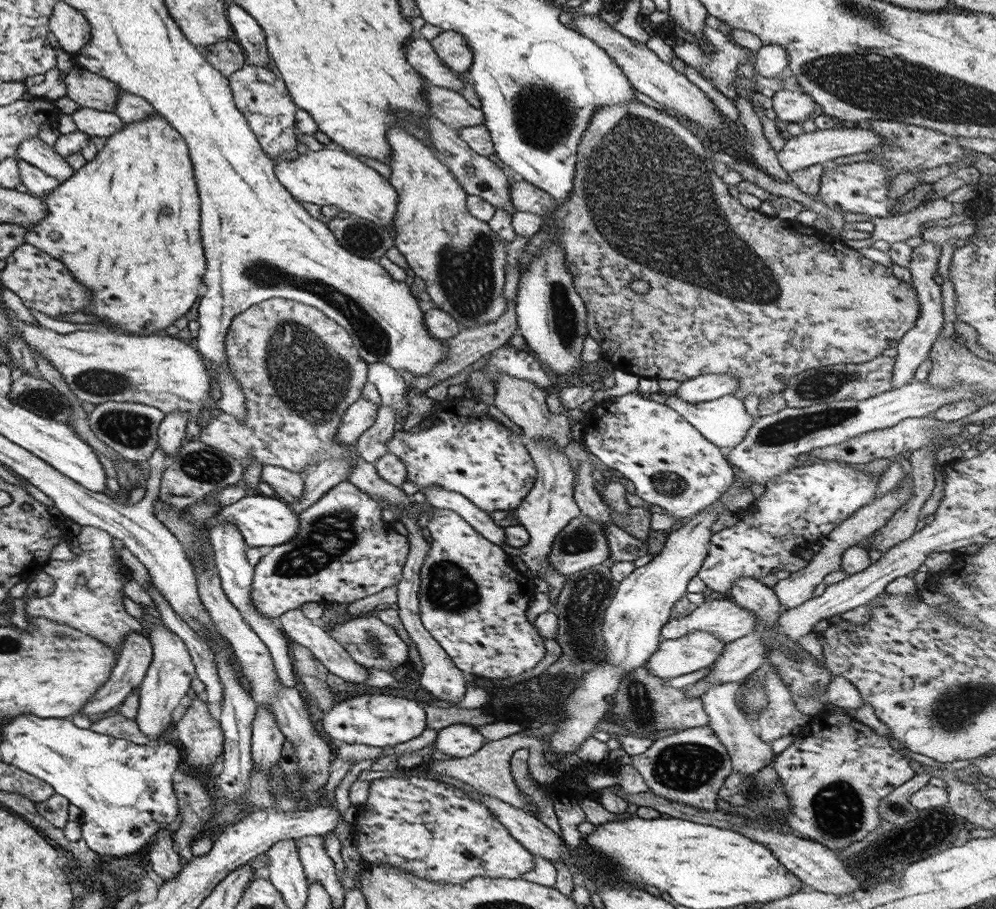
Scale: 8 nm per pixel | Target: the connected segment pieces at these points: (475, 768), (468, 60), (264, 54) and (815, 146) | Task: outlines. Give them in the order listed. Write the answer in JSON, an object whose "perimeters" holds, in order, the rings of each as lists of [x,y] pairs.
{"perimeters":[[[[558,722],[555,724],[544,723],[542,727],[537,730],[527,729],[518,734],[512,734],[512,736],[506,736],[499,740],[487,740],[484,746],[472,756],[446,760],[434,759],[432,765],[430,765],[430,770],[438,772],[438,774],[447,774],[448,776],[452,776],[452,778],[457,778],[462,782],[466,782],[466,784],[470,784],[472,788],[482,792],[484,795],[496,797],[516,808],[521,808],[526,811],[526,813],[532,814],[532,810],[522,802],[520,790],[518,790],[518,786],[516,786],[516,782],[514,782],[510,772],[510,758],[512,758],[512,754],[514,754],[516,750],[528,748],[529,757],[527,763],[529,772],[533,778],[546,789],[559,785],[564,778],[564,773],[546,764],[543,755],[543,744],[545,742],[540,740],[542,736],[549,736],[559,725]]],[[[443,31],[431,42],[431,46],[442,59],[442,63],[448,65],[454,72],[466,73],[472,66],[474,60],[472,50],[466,38],[458,32]]],[[[235,3],[230,5],[227,12],[232,31],[236,33],[236,38],[240,41],[240,46],[247,58],[246,65],[256,65],[270,69],[271,58],[265,44],[262,27],[246,10]]],[[[836,126],[830,129],[819,129],[814,132],[804,132],[798,136],[792,136],[786,140],[784,147],[777,153],[778,162],[786,172],[796,172],[814,164],[825,164],[835,158],[858,154],[859,152],[876,149],[878,145],[884,145],[884,138],[876,132],[862,128],[841,128]]]]}

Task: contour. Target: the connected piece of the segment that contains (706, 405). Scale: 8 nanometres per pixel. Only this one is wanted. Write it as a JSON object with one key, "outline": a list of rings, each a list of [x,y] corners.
{"outline":[[[663,393],[663,395],[666,398],[666,405],[680,413],[680,416],[687,420],[698,432],[701,432],[706,440],[709,440],[724,452],[732,450],[737,444],[740,444],[749,432],[749,428],[756,422],[748,414],[743,399],[736,398],[734,394],[727,394],[716,400],[696,402],[696,404],[682,402],[682,398],[678,398],[675,393]]]}

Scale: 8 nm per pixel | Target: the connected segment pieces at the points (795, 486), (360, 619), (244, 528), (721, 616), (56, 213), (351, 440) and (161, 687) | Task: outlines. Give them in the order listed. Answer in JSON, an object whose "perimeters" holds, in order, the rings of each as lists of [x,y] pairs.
{"perimeters":[[[[823,460],[822,463],[818,462],[803,469],[792,468],[789,472],[777,476],[775,480],[767,480],[764,494],[760,494],[753,501],[754,503],[750,503],[748,509],[739,511],[739,520],[734,526],[711,534],[708,555],[697,574],[706,583],[707,588],[714,592],[727,593],[733,588],[732,584],[736,580],[746,578],[746,576],[759,579],[771,573],[774,568],[788,570],[791,573],[802,570],[808,564],[802,564],[806,560],[802,560],[796,554],[798,548],[808,548],[810,544],[818,542],[822,536],[829,536],[847,520],[848,516],[874,501],[878,494],[880,480],[882,480],[880,476],[847,467],[845,462]]],[[[356,616],[342,623],[331,622],[329,626],[331,627],[329,636],[334,637],[350,653],[354,661],[365,667],[394,672],[408,659],[408,644],[404,634],[401,631],[397,632],[394,626],[384,624],[377,616]]],[[[253,493],[224,507],[222,511],[217,512],[217,516],[212,520],[211,525],[215,526],[219,522],[233,522],[235,526],[238,526],[248,547],[274,547],[286,544],[292,538],[296,538],[301,530],[300,515],[291,510],[290,503],[276,497]]],[[[730,600],[706,602],[684,617],[668,619],[662,625],[661,638],[674,640],[688,632],[710,632],[720,642],[728,644],[756,629],[756,616]]],[[[155,112],[152,119],[142,122],[124,122],[124,128],[112,136],[106,137],[102,150],[96,154],[94,160],[87,161],[82,168],[74,172],[72,178],[60,183],[56,189],[42,195],[46,204],[44,219],[26,226],[24,242],[31,244],[38,251],[46,252],[50,257],[60,260],[68,268],[68,272],[80,282],[88,292],[92,292],[92,301],[84,307],[84,314],[96,316],[98,325],[112,330],[113,333],[126,335],[148,336],[150,334],[165,333],[165,328],[172,326],[178,318],[182,318],[198,300],[198,286],[203,284],[206,272],[206,257],[200,234],[200,199],[196,186],[193,164],[184,138],[172,128],[172,124]]],[[[360,398],[354,404],[351,404],[344,413],[340,427],[336,431],[338,444],[354,444],[358,441],[358,437],[367,431],[378,415],[378,404]]],[[[145,623],[147,638],[153,648],[153,659],[140,686],[140,700],[135,718],[140,732],[146,737],[166,737],[179,712],[185,704],[185,699],[191,695],[192,679],[196,677],[195,666],[184,641],[172,630],[155,623]]]]}

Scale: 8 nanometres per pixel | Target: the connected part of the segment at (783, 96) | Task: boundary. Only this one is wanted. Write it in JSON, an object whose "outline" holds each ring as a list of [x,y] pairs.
{"outline":[[[786,90],[775,92],[772,97],[773,110],[778,115],[780,121],[803,121],[810,117],[815,111],[818,111],[817,102],[797,90]]]}

